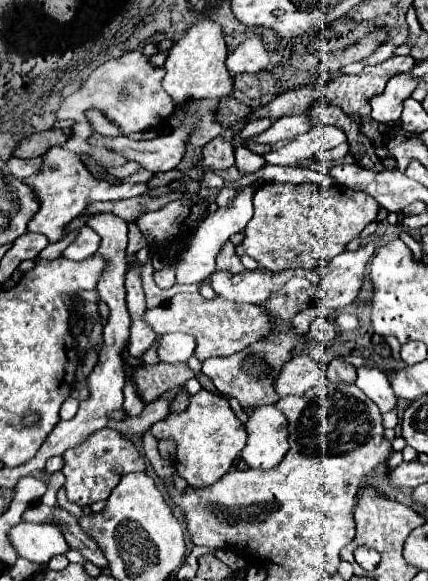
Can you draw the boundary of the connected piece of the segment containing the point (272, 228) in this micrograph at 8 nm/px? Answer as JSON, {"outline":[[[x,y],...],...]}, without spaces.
{"outline":[[[265,183],[255,191],[253,197],[253,219],[245,227],[245,239],[241,245],[235,247],[237,255],[249,255],[253,257],[261,267],[269,271],[285,271],[285,269],[313,269],[319,265],[327,265],[335,255],[345,251],[345,245],[355,239],[365,225],[375,221],[379,213],[379,203],[363,191],[351,191],[343,185],[333,185],[329,189],[323,189],[315,183],[305,185],[285,185],[285,183]]]}

